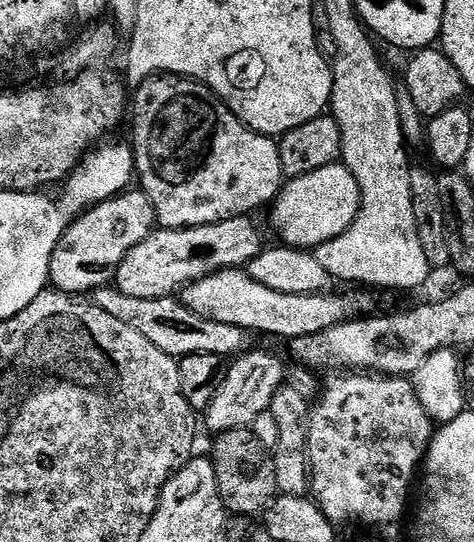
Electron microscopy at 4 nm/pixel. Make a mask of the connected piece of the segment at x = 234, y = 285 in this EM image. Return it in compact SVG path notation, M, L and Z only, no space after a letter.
M226 268L186 285L181 289L180 299L185 308L190 308L192 314L200 314L200 318L228 322L255 333L263 332L266 336L283 336L284 341L291 342L301 336L319 334L346 320L369 317L375 311L375 293L370 290L350 291L354 292L346 292L343 296L337 296L334 290L316 294L280 294L280 290L260 286L260 282L253 280L242 268Z

